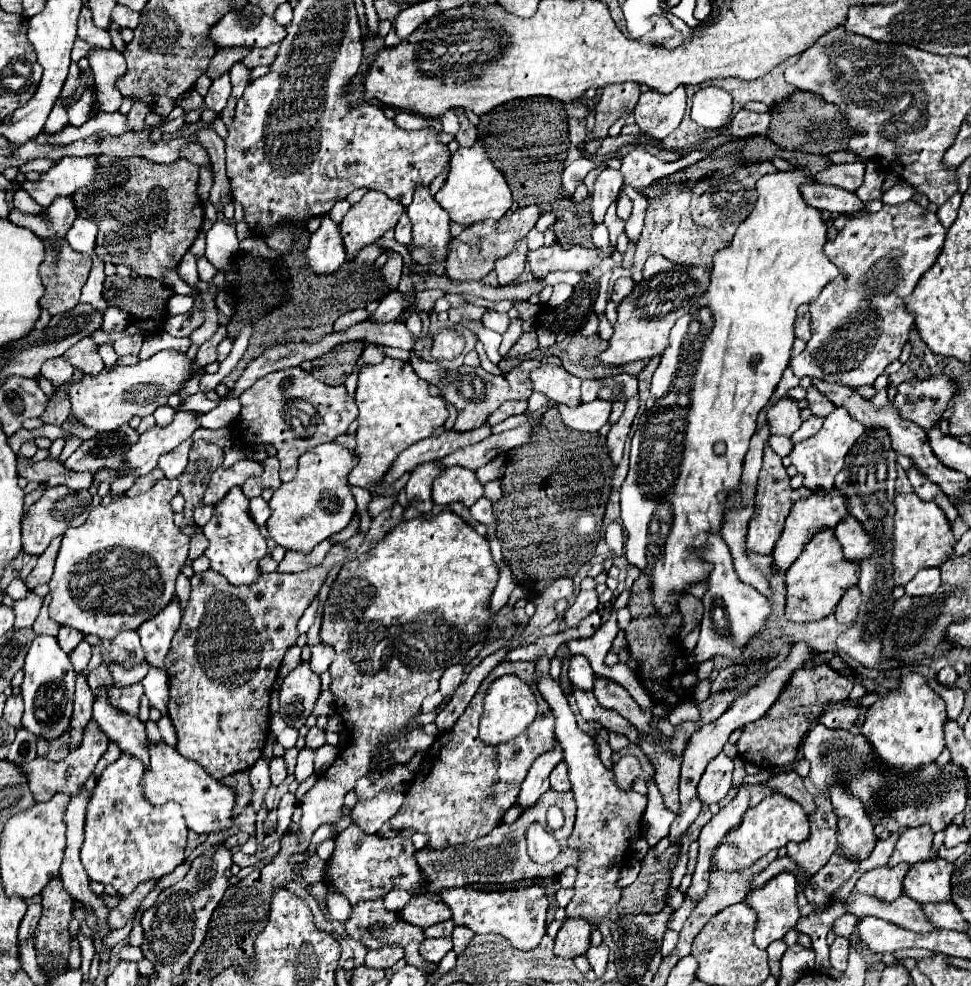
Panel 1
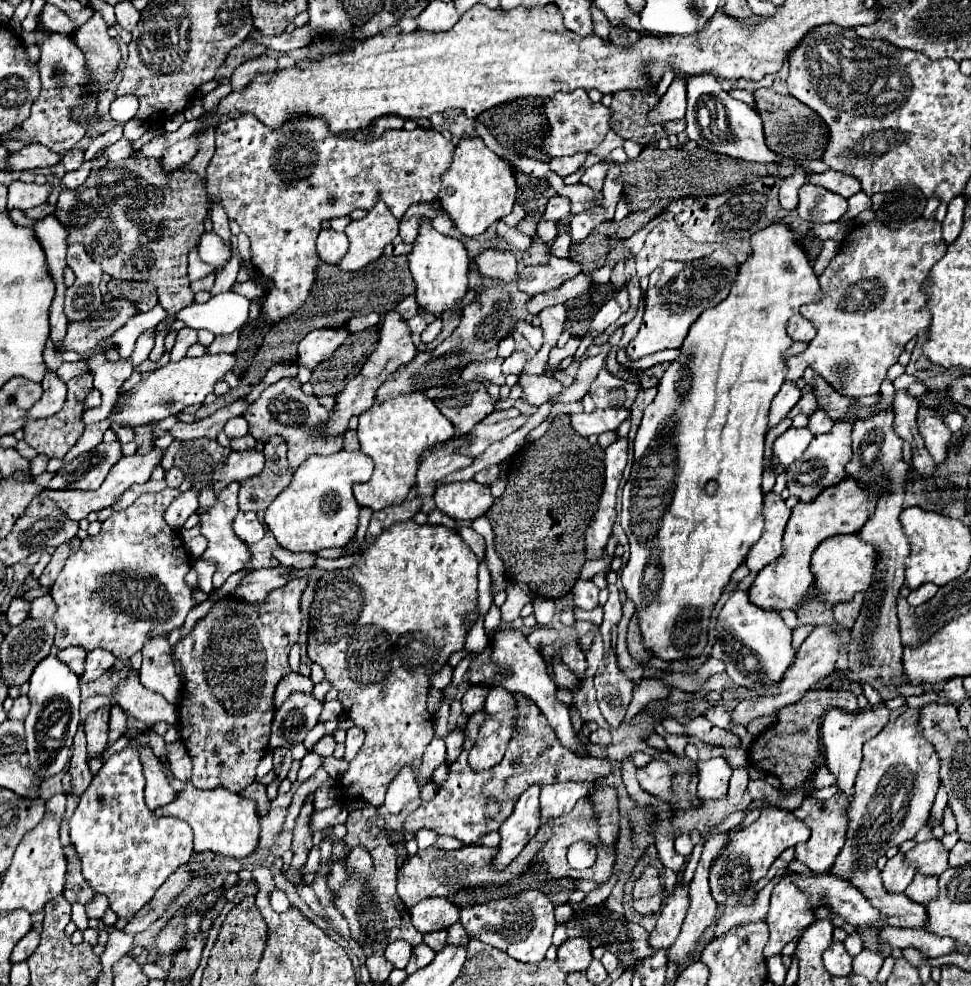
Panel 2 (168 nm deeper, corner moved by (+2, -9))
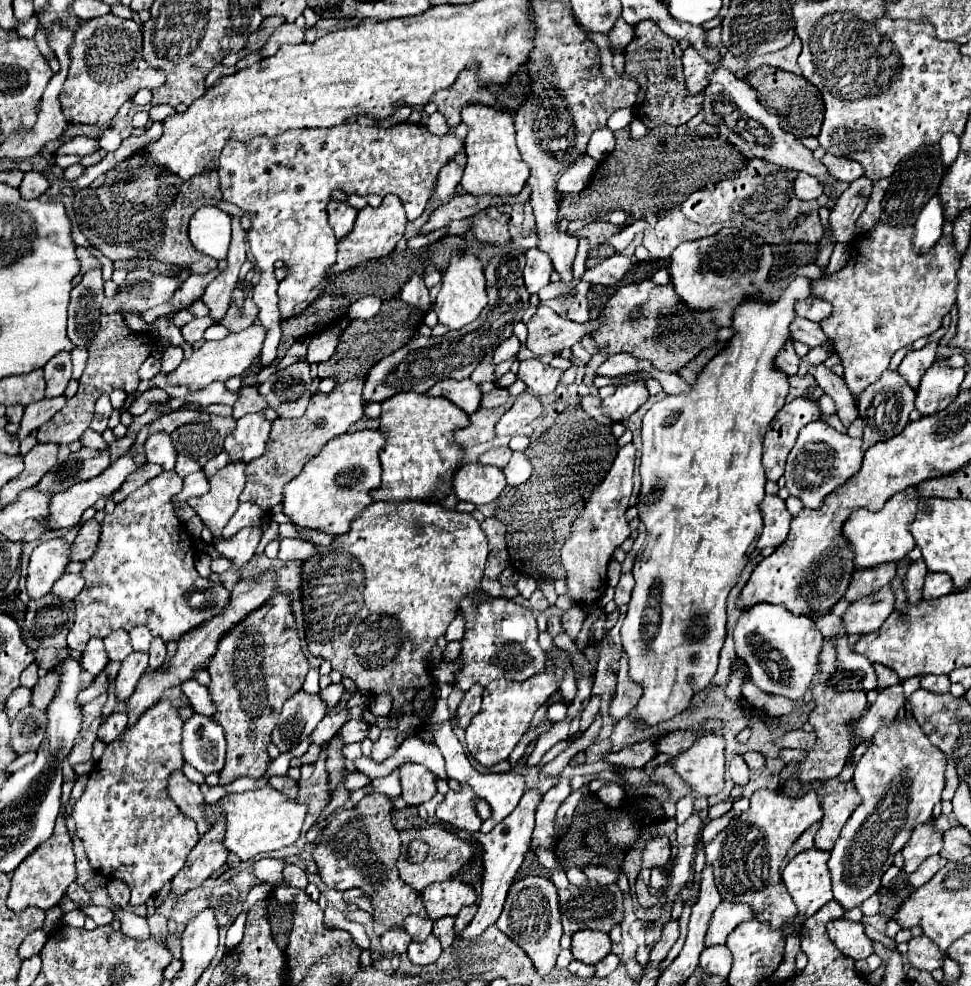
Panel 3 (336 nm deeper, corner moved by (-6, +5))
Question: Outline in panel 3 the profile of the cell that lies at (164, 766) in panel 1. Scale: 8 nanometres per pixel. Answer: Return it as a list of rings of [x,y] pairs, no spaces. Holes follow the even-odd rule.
[[[270,785],[256,789],[256,791],[244,791],[244,793],[228,793],[218,803],[210,805],[204,803],[204,817],[210,825],[216,825],[218,821],[224,821],[226,833],[222,845],[236,853],[242,861],[248,861],[256,857],[258,853],[270,853],[276,849],[282,849],[286,845],[292,845],[302,829],[304,817],[308,813],[306,805],[300,805],[296,801],[288,801],[280,791],[272,789]]]

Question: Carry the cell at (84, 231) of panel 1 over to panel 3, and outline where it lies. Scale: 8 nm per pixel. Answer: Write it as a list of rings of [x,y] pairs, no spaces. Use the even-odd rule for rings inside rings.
[[[90,269],[82,275],[80,283],[74,285],[70,293],[70,305],[68,305],[68,337],[76,347],[88,347],[96,333],[98,333],[98,319],[100,319],[100,305],[104,301],[104,279],[102,269]]]

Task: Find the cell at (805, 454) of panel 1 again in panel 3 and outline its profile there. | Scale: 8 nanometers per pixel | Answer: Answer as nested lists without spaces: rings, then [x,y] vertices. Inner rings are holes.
[[[824,421],[808,423],[800,435],[796,445],[792,447],[788,461],[786,461],[786,487],[790,489],[790,495],[796,495],[802,499],[804,507],[816,509],[820,507],[822,499],[832,493],[836,487],[840,487],[846,479],[850,479],[862,463],[862,439],[850,437],[846,433],[838,433],[834,427],[826,425]]]

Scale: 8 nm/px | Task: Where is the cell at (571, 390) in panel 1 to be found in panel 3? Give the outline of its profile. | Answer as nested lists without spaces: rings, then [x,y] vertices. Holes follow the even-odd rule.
[[[540,359],[520,361],[518,379],[522,379],[526,383],[526,387],[530,389],[530,393],[536,397],[554,393],[562,375],[564,375],[564,371],[550,367],[546,363],[542,363]]]

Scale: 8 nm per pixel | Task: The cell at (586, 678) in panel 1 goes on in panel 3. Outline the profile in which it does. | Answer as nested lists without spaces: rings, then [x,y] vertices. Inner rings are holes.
[[[572,607],[562,615],[562,625],[564,625],[564,631],[570,635],[570,639],[576,641],[578,633],[584,625],[584,619],[586,619],[586,613],[580,607]]]

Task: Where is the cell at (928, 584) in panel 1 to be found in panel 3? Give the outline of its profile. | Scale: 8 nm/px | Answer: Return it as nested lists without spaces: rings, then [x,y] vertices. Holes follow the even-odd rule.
[[[928,573],[924,581],[924,599],[936,599],[952,591],[952,579],[946,573]]]

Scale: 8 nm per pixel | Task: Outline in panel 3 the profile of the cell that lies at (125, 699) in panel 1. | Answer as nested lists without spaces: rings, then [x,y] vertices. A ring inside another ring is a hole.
[[[112,713],[98,729],[98,737],[104,741],[104,743],[112,743],[114,739],[118,739],[122,735],[122,731],[126,729],[126,723],[128,723],[128,717],[126,713]]]

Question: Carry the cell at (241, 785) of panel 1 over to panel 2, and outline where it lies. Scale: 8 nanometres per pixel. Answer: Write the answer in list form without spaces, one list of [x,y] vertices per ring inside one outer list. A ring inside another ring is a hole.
[[[252,783],[244,789],[244,793],[240,793],[248,799],[254,799],[258,805],[260,805],[260,815],[266,815],[270,811],[270,799],[268,799],[268,793],[266,793],[266,785],[260,785],[260,783]]]

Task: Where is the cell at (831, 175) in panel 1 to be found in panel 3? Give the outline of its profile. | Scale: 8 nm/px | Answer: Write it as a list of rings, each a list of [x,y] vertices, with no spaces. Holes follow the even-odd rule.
[[[826,153],[822,157],[822,163],[830,169],[830,173],[840,179],[840,181],[846,181],[846,183],[852,183],[860,177],[864,177],[864,169],[860,163],[856,161],[850,161],[850,159],[844,159],[844,157],[836,157],[836,155],[830,155]]]

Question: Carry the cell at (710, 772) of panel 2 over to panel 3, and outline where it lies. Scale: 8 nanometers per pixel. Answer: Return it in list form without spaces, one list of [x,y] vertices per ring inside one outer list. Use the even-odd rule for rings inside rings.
[[[736,755],[736,757],[730,761],[728,771],[730,771],[730,777],[732,777],[732,781],[734,781],[736,785],[746,785],[748,779],[750,779],[750,769],[748,769],[748,765],[744,763],[744,759],[742,759],[740,755]]]

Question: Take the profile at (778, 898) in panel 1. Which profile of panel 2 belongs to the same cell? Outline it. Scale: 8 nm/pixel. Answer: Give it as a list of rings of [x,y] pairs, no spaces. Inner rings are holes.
[[[782,875],[770,899],[770,911],[766,917],[770,941],[764,949],[764,955],[780,955],[788,941],[796,939],[810,923],[814,923],[816,909],[818,907],[810,903],[810,897],[792,881],[792,877]]]

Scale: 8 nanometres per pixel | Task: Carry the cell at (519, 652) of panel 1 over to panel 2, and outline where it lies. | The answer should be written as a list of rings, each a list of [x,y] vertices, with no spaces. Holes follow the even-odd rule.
[[[470,687],[466,691],[466,695],[462,697],[462,711],[464,715],[474,715],[476,711],[480,711],[484,707],[484,699],[488,695],[488,687]]]

